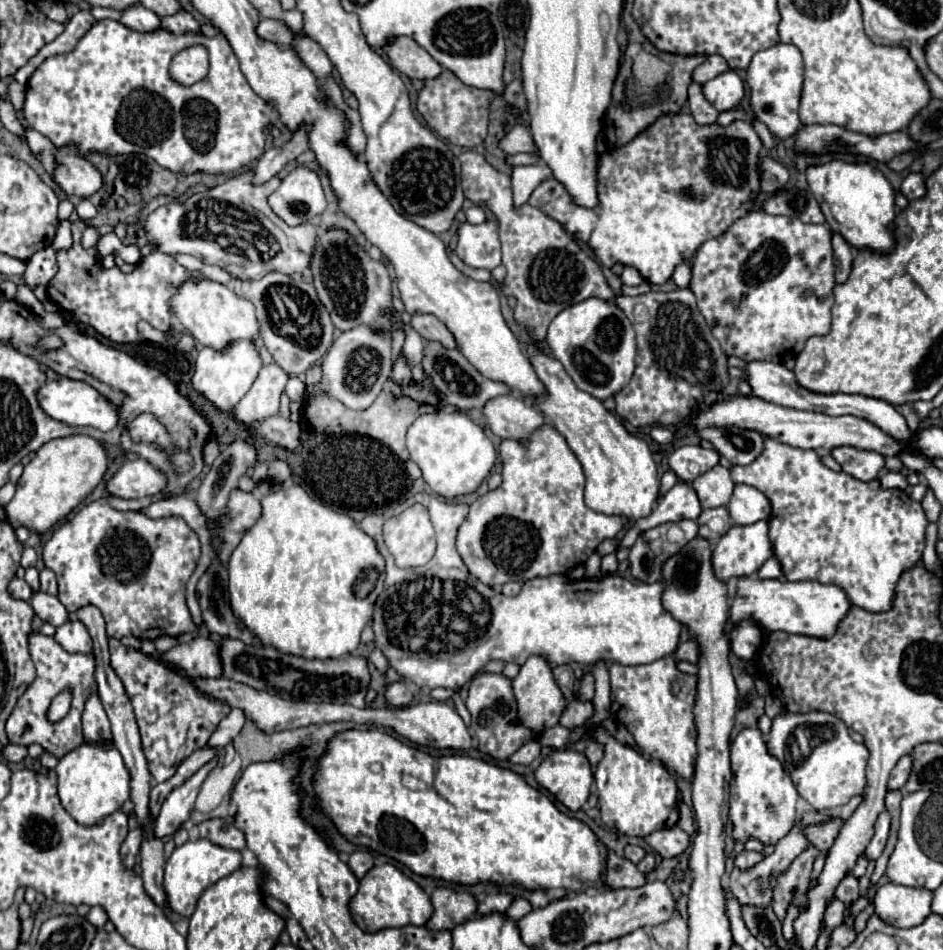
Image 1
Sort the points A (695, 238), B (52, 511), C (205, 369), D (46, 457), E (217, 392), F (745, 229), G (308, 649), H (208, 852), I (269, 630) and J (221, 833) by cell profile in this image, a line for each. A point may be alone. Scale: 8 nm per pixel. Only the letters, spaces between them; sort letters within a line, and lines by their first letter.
A
B D
C E
F
G I
H
J

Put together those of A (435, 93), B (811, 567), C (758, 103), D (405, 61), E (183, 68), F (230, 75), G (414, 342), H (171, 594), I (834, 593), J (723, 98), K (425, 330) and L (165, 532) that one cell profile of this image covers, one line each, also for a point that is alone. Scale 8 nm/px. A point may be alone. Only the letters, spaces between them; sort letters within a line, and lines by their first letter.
A
B
C
D
E
F
G
H L
I
J
K

